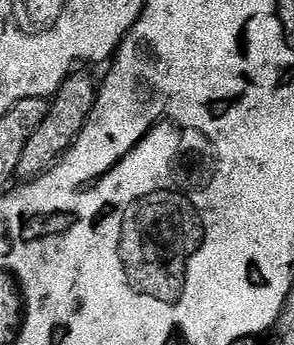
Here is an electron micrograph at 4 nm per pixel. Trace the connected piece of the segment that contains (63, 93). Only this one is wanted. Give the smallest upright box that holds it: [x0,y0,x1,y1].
[17,72,98,181]

